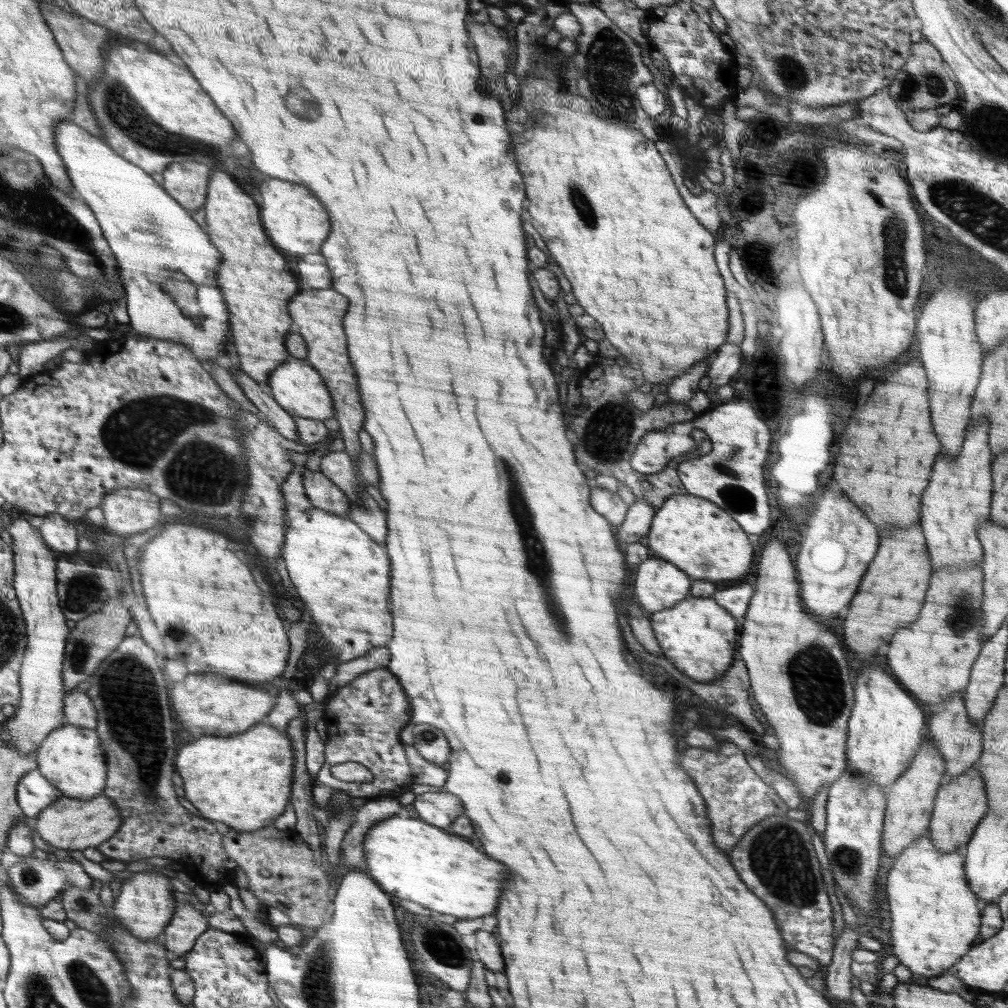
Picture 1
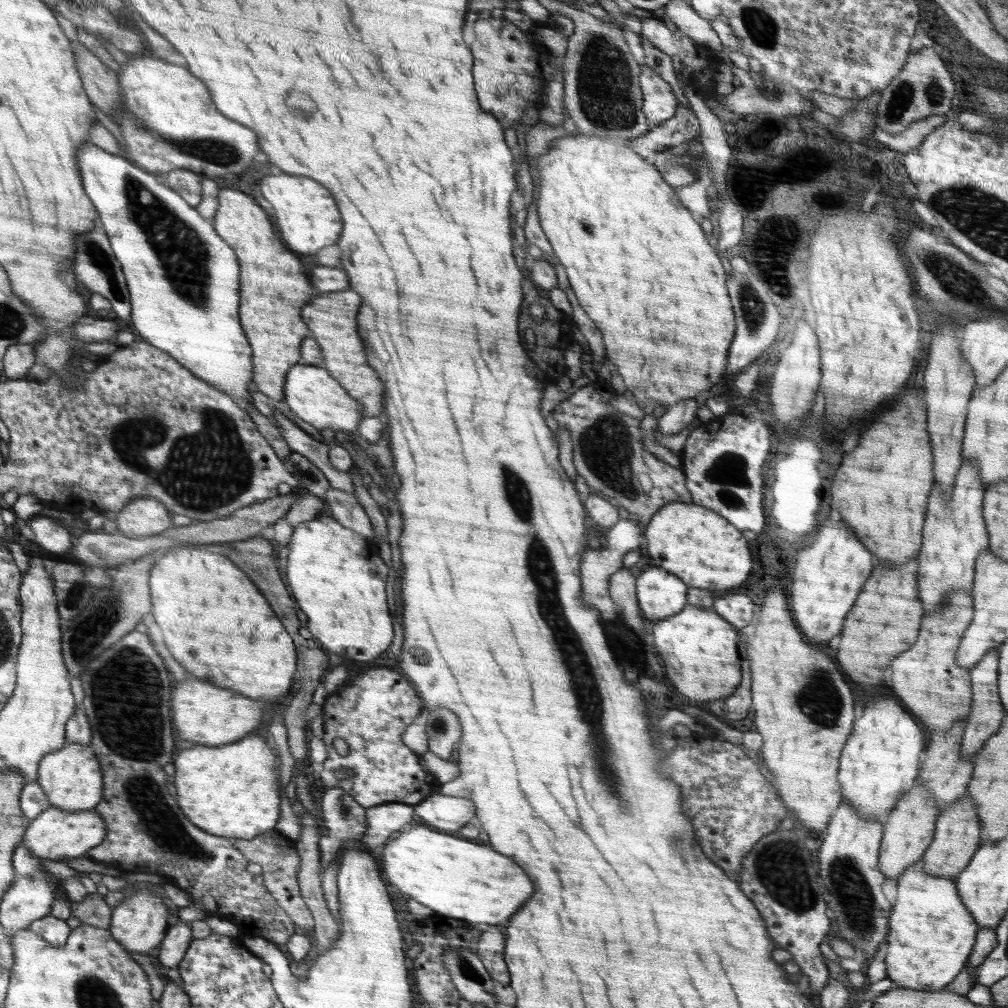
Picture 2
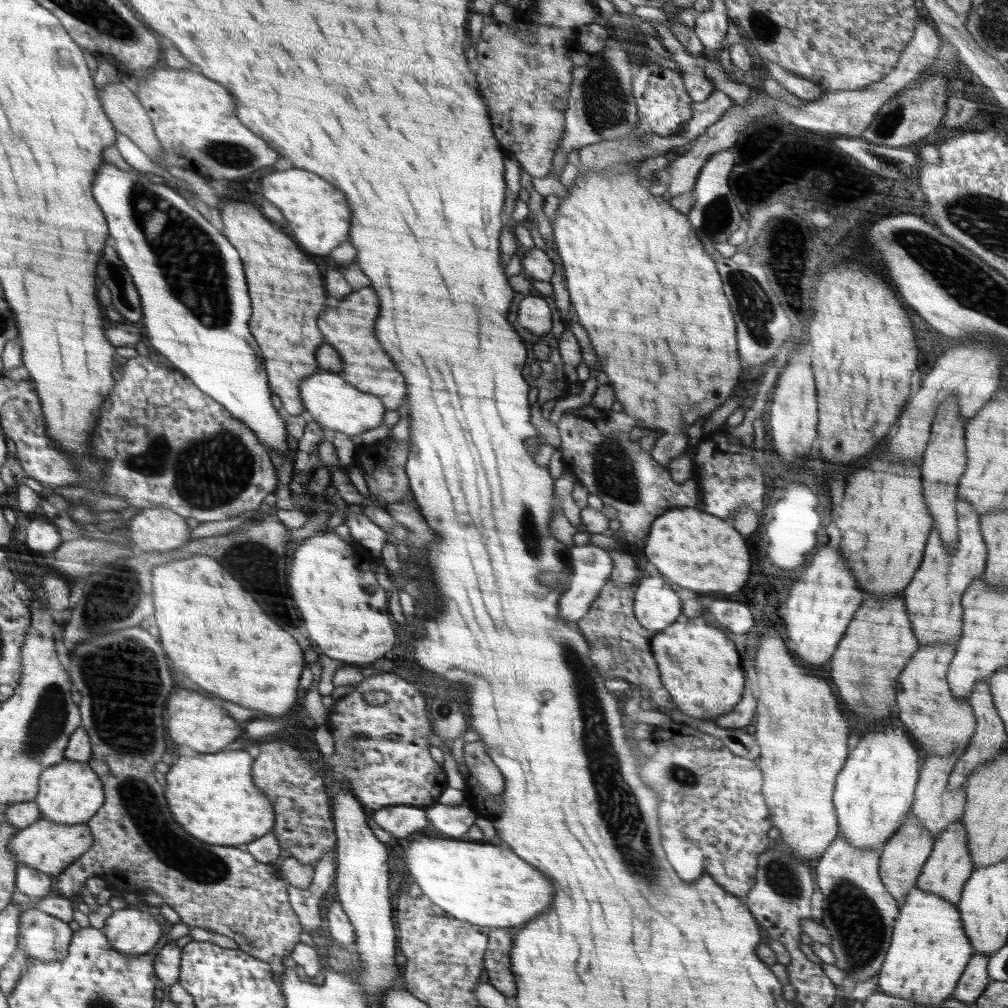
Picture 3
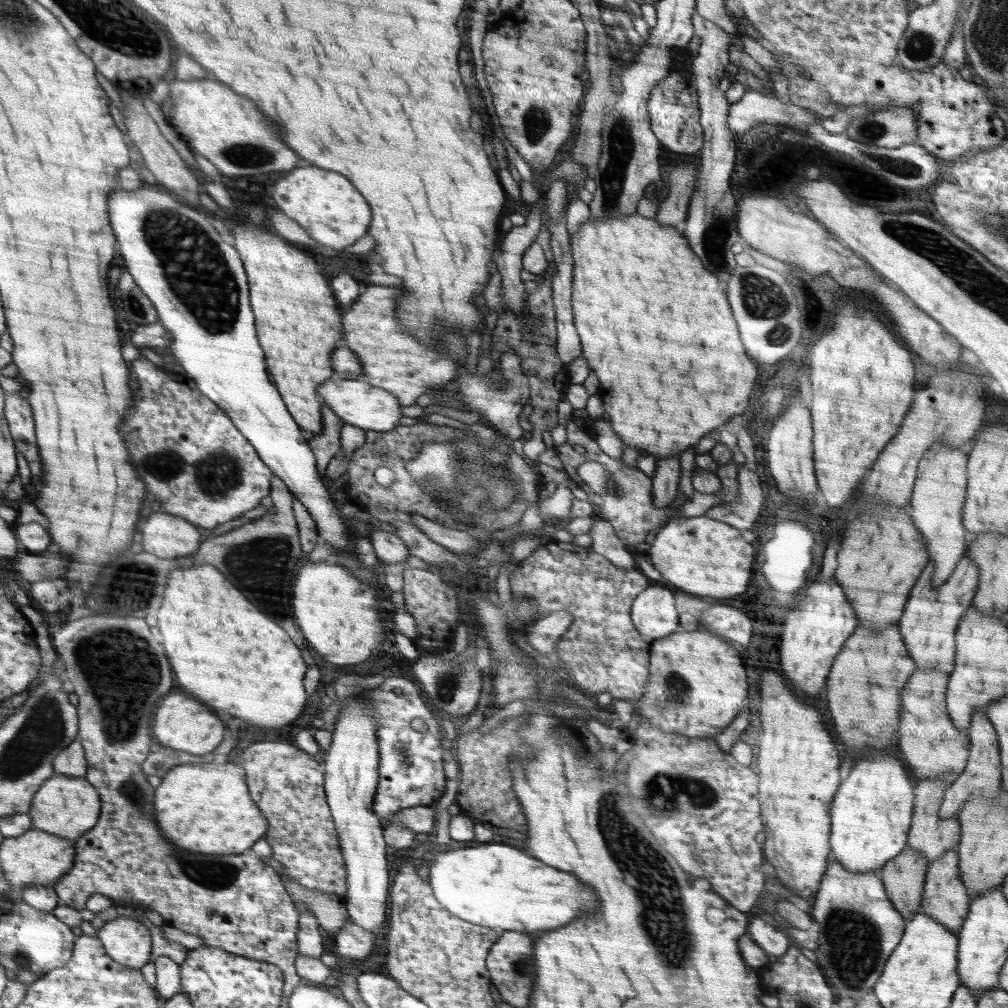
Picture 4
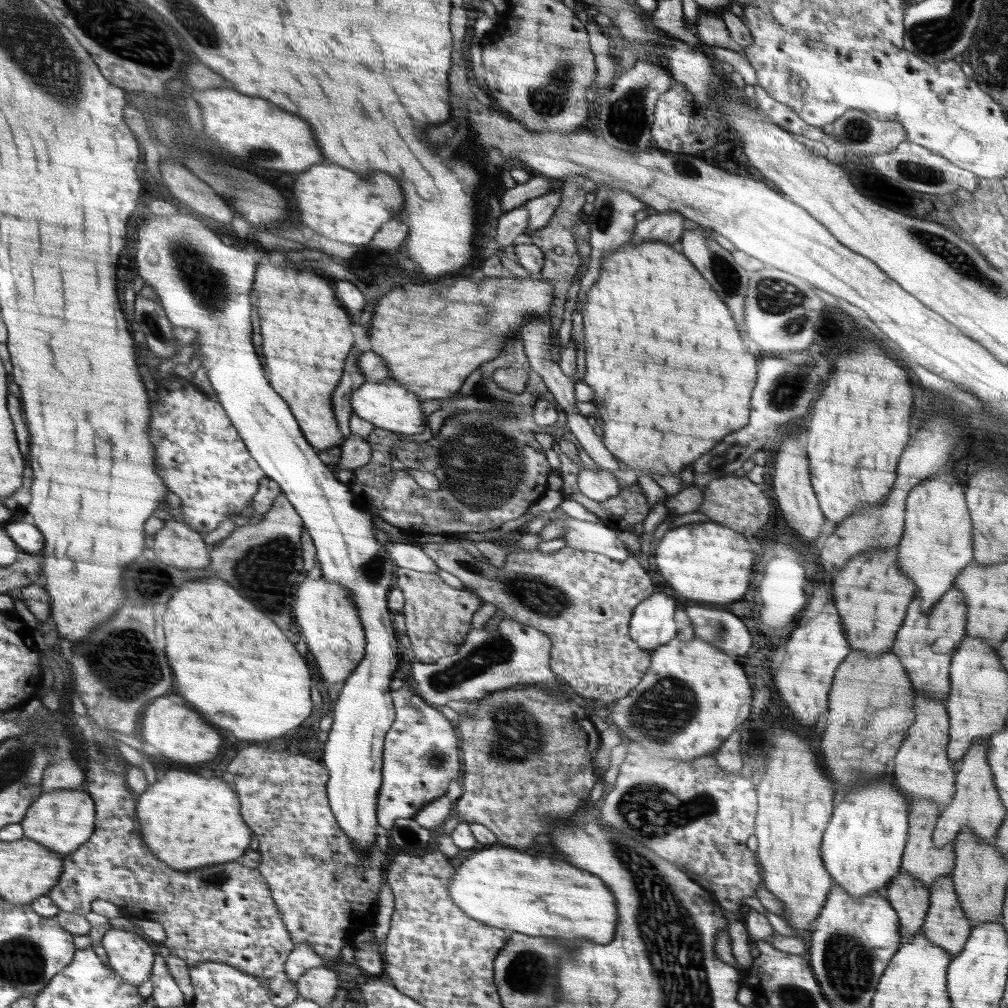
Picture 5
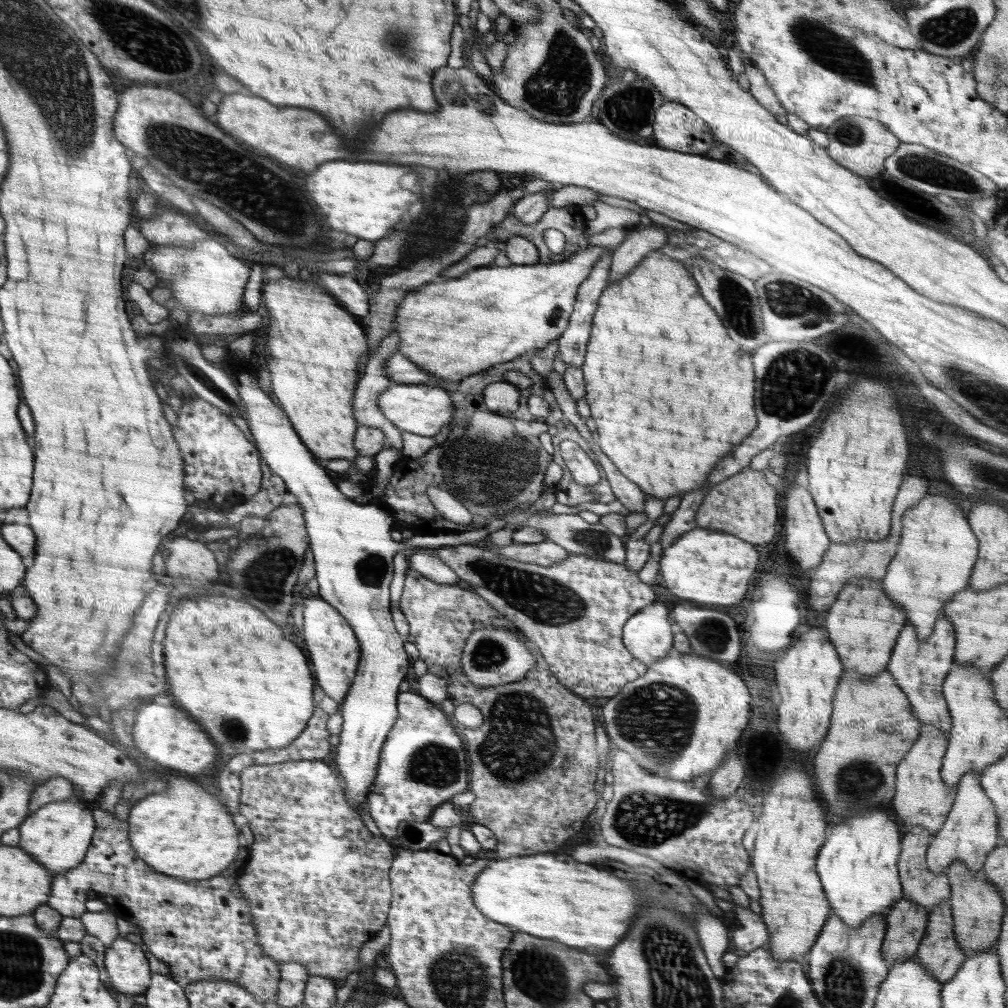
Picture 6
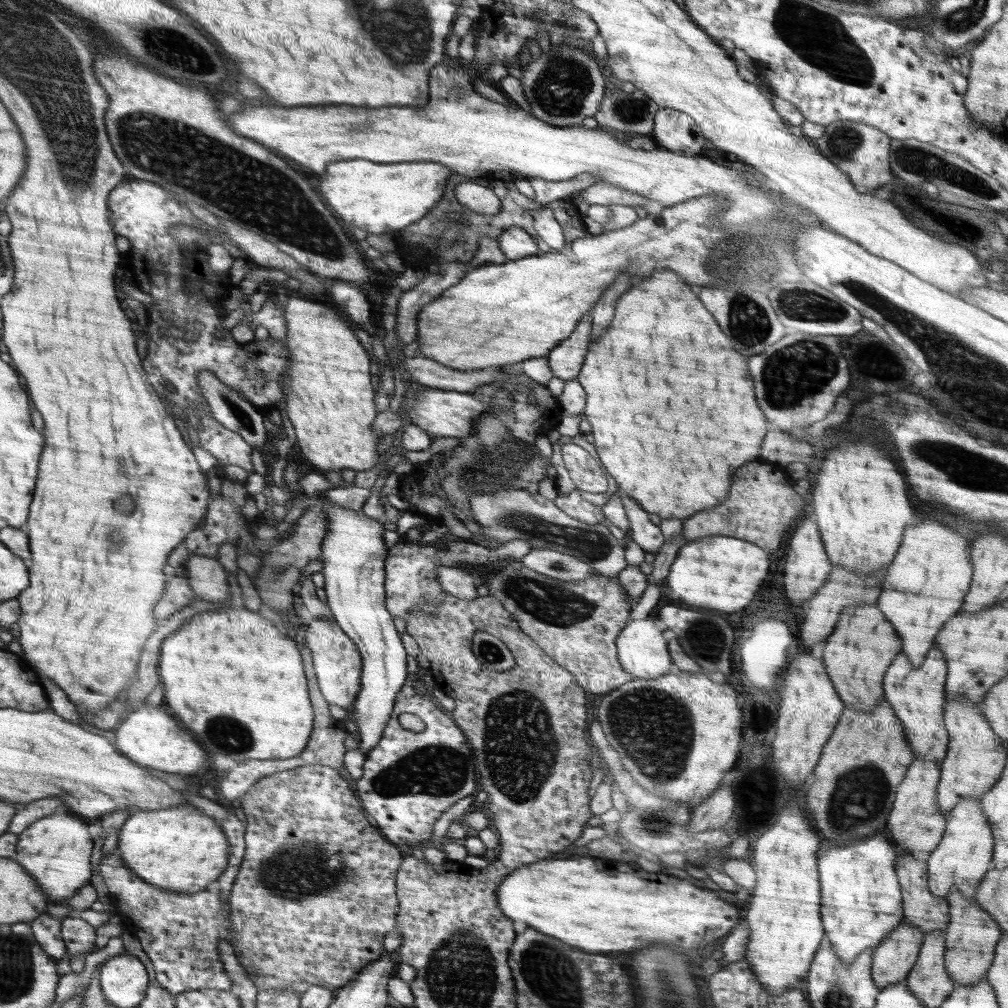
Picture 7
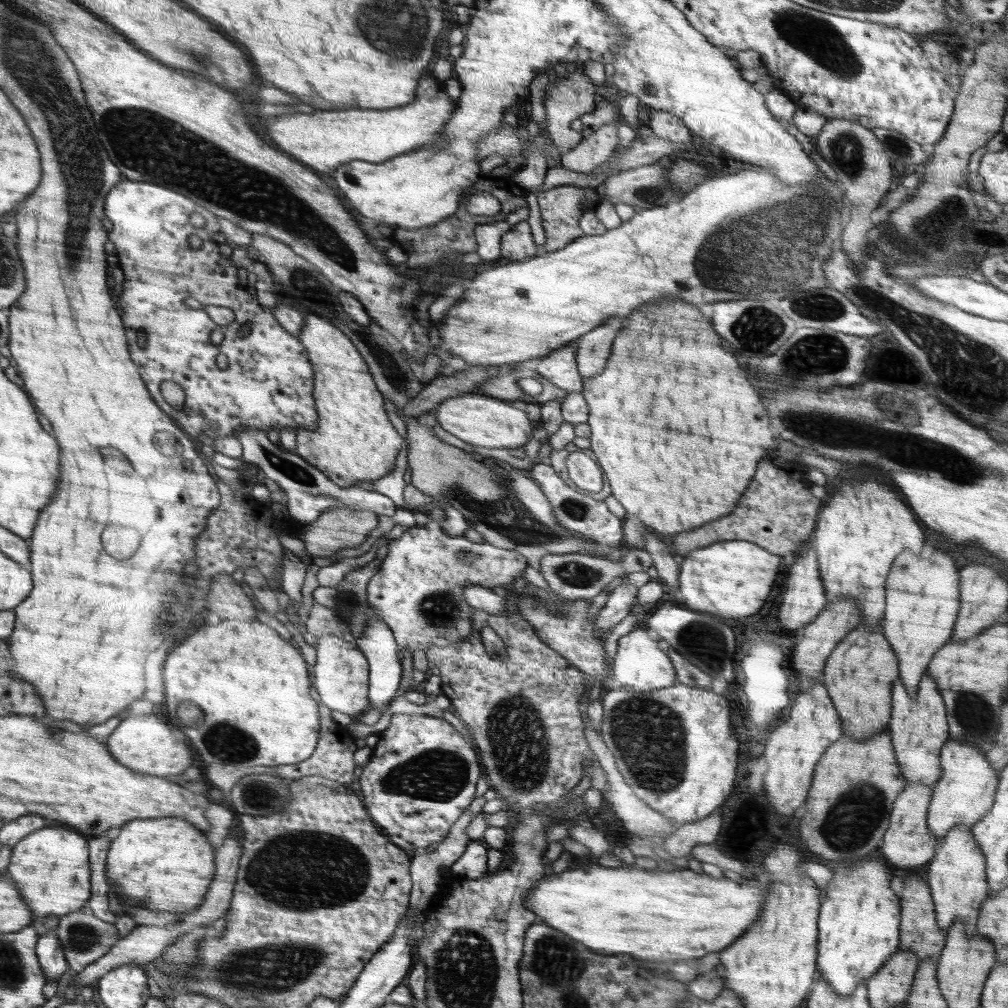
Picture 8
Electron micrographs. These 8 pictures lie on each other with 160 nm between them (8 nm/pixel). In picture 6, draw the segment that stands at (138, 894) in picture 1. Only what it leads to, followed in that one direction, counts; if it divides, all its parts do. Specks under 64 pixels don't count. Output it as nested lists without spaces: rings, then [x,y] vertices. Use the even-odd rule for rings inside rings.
[[[116,937],[105,949],[102,967],[106,972],[107,982],[110,982],[115,992],[133,997],[146,992],[150,976],[153,976],[148,970],[148,960],[142,948],[124,937]]]

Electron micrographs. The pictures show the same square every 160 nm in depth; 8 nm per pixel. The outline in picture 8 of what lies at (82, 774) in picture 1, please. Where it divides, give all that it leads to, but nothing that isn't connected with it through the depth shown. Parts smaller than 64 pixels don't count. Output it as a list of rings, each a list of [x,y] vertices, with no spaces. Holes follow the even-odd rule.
[[[42,828],[13,846],[7,873],[13,877],[21,898],[32,908],[34,918],[59,918],[80,910],[90,898],[87,838],[66,828]]]

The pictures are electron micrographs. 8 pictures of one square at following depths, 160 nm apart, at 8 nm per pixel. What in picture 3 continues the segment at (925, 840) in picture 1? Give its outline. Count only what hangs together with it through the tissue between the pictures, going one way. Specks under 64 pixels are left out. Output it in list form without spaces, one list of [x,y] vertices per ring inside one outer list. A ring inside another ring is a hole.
[[[917,884],[912,886],[904,905],[899,907],[891,940],[885,961],[876,976],[877,988],[888,996],[911,1000],[918,1004],[940,1004],[952,996],[957,982],[973,955],[973,946],[963,929],[959,909],[934,893],[924,892]]]

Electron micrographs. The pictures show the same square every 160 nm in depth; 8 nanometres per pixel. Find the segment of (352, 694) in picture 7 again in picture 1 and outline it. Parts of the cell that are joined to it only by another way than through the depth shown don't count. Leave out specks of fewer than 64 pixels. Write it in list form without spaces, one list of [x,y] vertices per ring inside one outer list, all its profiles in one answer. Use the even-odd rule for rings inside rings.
[[[312,507],[310,510],[295,511],[290,526],[285,532],[286,548],[282,558],[286,562],[290,580],[298,590],[302,602],[310,608],[314,624],[326,642],[338,650],[337,658],[342,662],[364,656],[373,648],[386,646],[392,640],[392,616],[388,610],[390,596],[390,560],[386,550],[380,548],[354,521],[325,509]]]

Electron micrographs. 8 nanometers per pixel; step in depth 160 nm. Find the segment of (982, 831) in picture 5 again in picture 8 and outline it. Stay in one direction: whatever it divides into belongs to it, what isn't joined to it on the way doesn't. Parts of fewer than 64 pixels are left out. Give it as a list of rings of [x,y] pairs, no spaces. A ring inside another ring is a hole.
[[[955,826],[938,844],[936,854],[927,863],[927,883],[935,906],[938,926],[948,931],[955,920],[961,920],[965,933],[977,932],[977,920],[982,903],[988,898],[984,853],[974,840],[971,828]]]

